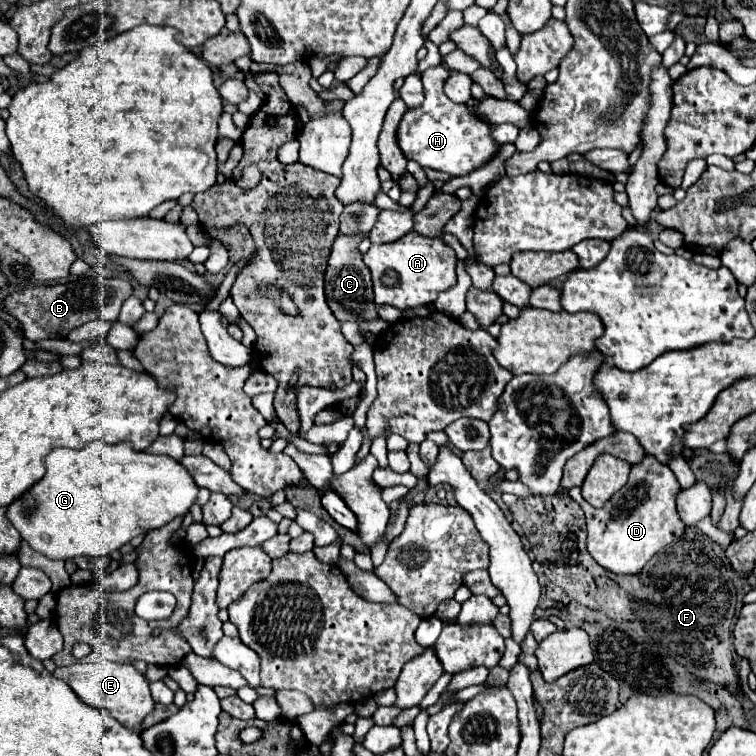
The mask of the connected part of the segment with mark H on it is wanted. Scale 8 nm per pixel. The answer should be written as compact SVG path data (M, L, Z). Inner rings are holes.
M442 64L422 72L426 98L420 108L408 110L402 118L398 128L398 146L408 160L414 160L424 168L440 170L450 176L466 176L490 162L498 154L500 144L492 138L494 124L480 120L466 108L466 104L456 104L444 94L446 78L448 70Z

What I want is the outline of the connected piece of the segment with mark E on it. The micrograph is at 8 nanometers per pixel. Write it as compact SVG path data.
M76 662L68 668L56 668L54 676L62 678L84 704L108 712L122 726L126 726L130 730L140 730L142 720L154 710L150 682L132 664L118 664L118 662L82 664L82 662Z

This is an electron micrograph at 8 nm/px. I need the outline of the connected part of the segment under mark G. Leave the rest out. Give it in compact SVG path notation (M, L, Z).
M90 442L80 450L54 448L46 456L44 478L18 496L6 508L6 516L32 550L52 560L68 560L76 556L94 558L108 556L110 552L128 544L134 536L148 534L150 530L162 528L176 516L184 516L196 502L198 490L200 488L194 484L190 472L172 456L140 452L134 450L130 442Z

